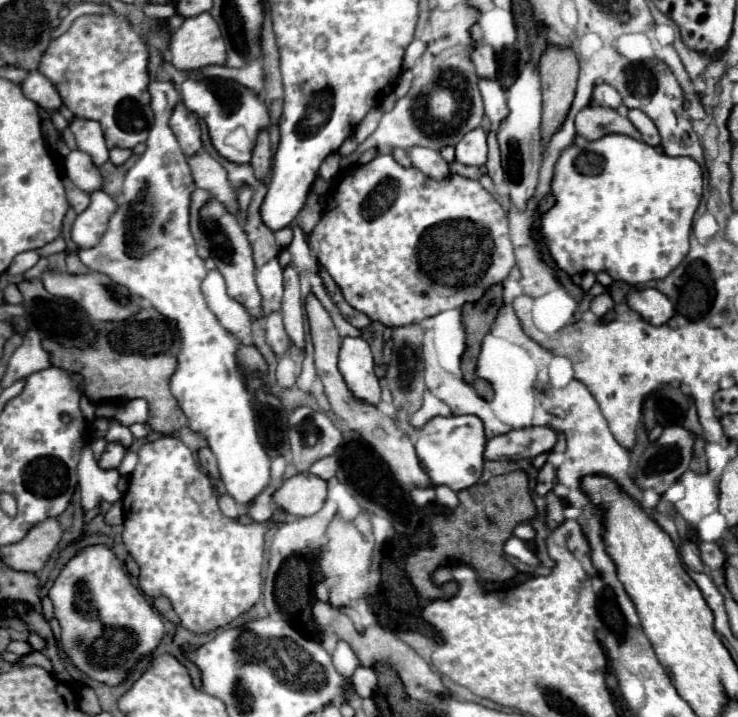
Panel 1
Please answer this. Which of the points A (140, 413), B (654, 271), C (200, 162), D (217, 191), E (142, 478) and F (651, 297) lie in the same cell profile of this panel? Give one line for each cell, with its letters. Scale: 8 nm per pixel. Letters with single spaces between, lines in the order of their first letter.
A
B
C D
E
F

